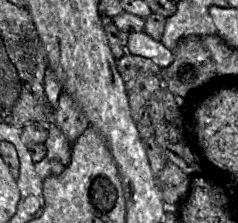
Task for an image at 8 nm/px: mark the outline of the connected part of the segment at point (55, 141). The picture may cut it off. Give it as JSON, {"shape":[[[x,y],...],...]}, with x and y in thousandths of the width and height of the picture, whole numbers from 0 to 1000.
{"shape":[[[206,556],[202,614],[185,646],[197,686],[168,726],[147,731],[147,767],[181,807],[244,789],[277,758],[298,717],[303,655],[231,556]]]}

